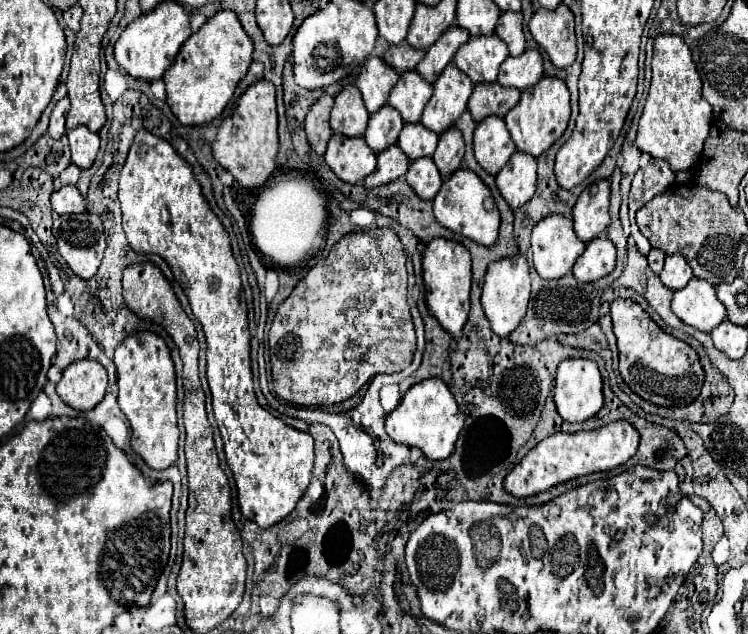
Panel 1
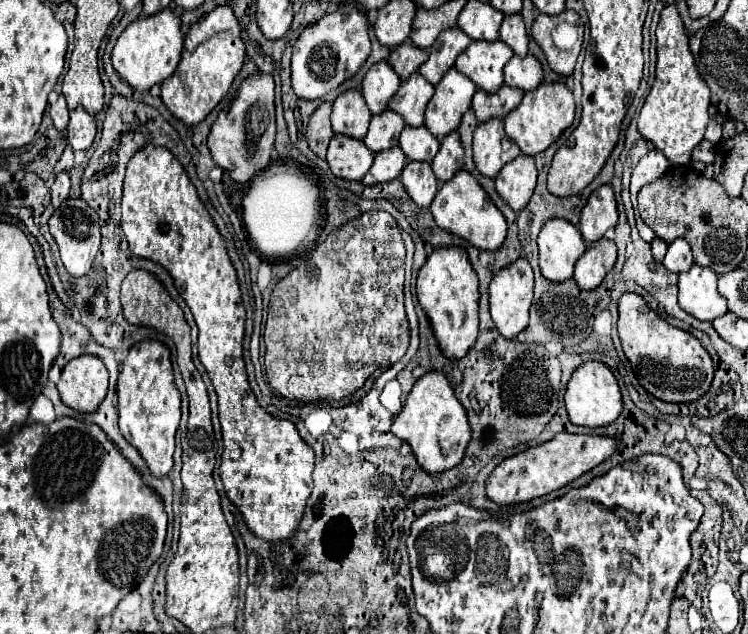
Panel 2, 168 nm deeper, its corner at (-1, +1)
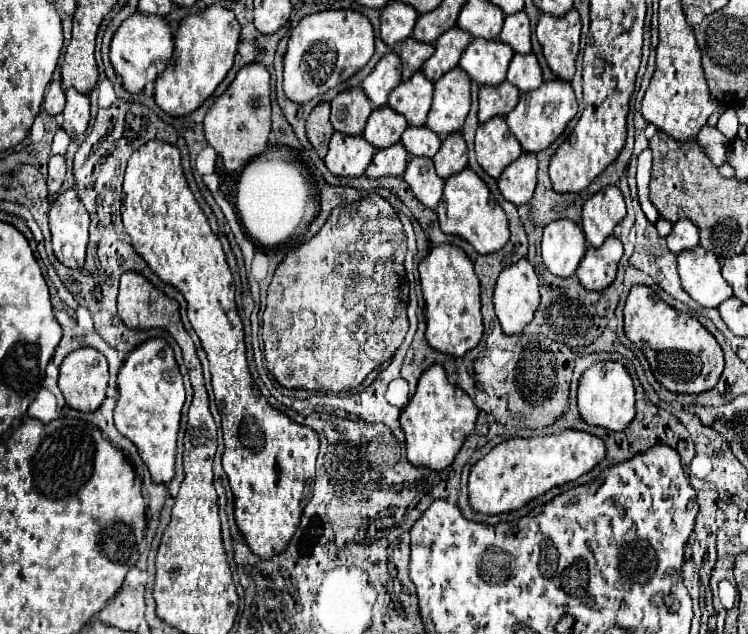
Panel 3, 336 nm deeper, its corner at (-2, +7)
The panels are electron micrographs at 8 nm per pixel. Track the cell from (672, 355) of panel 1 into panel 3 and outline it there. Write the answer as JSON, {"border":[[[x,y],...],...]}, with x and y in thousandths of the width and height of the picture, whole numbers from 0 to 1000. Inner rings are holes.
{"border":[[[848,450],[834,484],[834,519],[840,535],[858,550],[874,595],[898,620],[939,620],[952,614],[968,582],[968,557],[952,525],[920,494],[904,491],[877,472],[869,453]]]}

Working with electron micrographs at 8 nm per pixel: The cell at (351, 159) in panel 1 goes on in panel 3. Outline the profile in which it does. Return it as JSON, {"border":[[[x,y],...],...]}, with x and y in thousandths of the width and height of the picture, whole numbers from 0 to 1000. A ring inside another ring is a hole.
{"border":[[[449,207],[441,219],[441,232],[433,257],[444,276],[481,279],[495,260],[500,241],[503,235],[484,213],[468,216]]]}

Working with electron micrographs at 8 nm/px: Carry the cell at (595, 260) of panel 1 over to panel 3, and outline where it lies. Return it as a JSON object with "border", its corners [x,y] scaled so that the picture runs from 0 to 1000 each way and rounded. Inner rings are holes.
{"border":[[[813,374],[807,380],[807,386],[799,393],[789,390],[770,427],[781,456],[805,459],[805,456],[816,453],[818,443],[824,440],[824,427],[826,427],[832,399],[834,399],[832,383],[824,374]]]}

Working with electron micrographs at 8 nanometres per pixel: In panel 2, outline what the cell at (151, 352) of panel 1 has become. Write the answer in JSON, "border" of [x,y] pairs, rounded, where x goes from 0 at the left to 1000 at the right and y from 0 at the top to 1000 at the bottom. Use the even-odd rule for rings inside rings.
{"border":[[[207,535],[178,544],[159,588],[156,623],[162,686],[189,715],[207,752],[226,749],[231,740],[234,680],[242,661],[242,626],[231,601],[226,550]]]}

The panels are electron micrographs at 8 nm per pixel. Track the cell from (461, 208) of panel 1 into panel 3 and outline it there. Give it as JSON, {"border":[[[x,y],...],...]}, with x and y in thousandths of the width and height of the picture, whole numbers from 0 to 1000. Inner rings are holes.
{"border":[[[628,263],[618,267],[615,273],[607,273],[604,279],[596,282],[594,311],[586,320],[583,336],[588,345],[588,361],[596,371],[612,371],[612,374],[623,377],[644,402],[660,399],[679,383],[679,374],[682,374],[679,342],[676,342],[674,330],[658,314],[650,289]],[[594,314],[596,314],[596,333],[594,333]]]}

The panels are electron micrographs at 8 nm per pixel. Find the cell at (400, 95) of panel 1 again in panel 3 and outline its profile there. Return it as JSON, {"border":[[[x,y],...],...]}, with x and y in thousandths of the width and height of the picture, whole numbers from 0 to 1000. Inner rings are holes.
{"border":[[[564,112],[553,115],[545,128],[537,128],[519,153],[519,166],[543,185],[545,197],[564,200],[578,166],[580,131],[567,121]]]}

